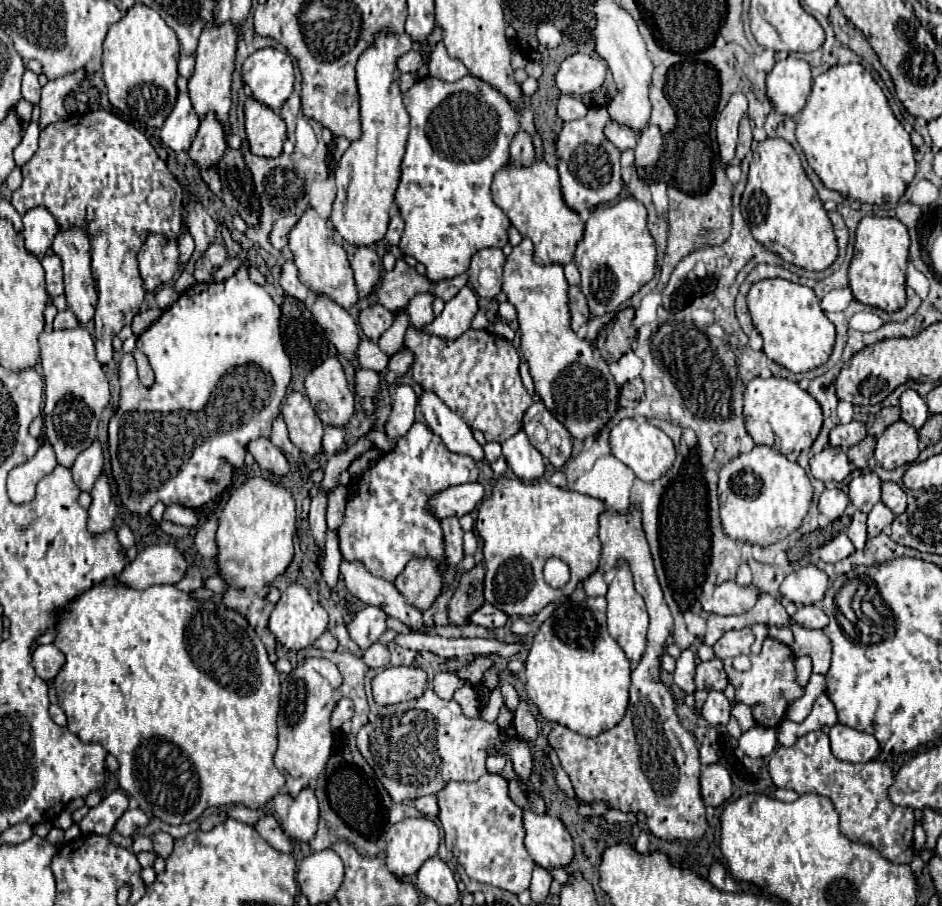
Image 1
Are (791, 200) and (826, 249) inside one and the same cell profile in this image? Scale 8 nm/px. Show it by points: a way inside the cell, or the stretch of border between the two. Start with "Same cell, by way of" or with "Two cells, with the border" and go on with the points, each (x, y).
Same cell, by way of (800, 204), (821, 249)

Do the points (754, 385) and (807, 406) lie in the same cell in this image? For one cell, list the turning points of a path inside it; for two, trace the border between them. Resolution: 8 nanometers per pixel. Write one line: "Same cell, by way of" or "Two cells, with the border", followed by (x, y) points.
Same cell, by way of (772, 388), (806, 403)

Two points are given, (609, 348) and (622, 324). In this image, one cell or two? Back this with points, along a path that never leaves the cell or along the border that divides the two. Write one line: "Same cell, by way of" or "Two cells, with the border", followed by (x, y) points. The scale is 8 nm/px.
Same cell, by way of (612, 335)

